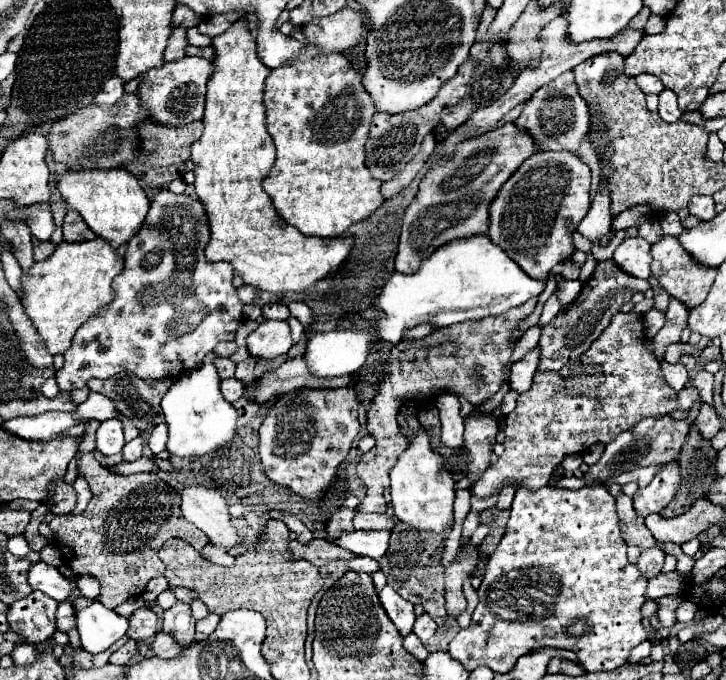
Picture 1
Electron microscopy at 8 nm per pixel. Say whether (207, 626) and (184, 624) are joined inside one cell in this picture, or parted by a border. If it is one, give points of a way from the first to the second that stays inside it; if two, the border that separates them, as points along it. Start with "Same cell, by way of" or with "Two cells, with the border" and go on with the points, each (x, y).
Two cells, with the border (190, 645), (192, 643), (192, 640), (194, 639), (195, 625), (197, 621)

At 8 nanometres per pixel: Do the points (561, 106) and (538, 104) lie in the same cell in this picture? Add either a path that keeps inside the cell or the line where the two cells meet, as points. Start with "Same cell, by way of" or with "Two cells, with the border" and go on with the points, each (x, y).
Same cell, by way of (549, 104)

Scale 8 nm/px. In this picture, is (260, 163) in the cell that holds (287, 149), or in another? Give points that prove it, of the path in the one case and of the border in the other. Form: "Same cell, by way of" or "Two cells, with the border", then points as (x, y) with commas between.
Two cells, with the border (266, 116), (266, 130), (268, 130), (268, 134), (272, 137), (277, 156), (274, 165), (262, 182), (262, 188), (272, 201)

